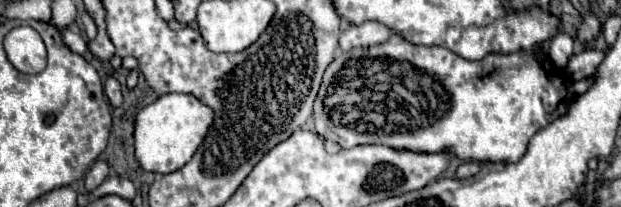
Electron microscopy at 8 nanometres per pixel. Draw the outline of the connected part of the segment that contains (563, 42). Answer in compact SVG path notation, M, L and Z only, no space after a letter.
M560 32L556 38L552 38L550 44L550 60L554 62L554 66L558 68L566 68L568 58L572 56L572 38L564 32Z

